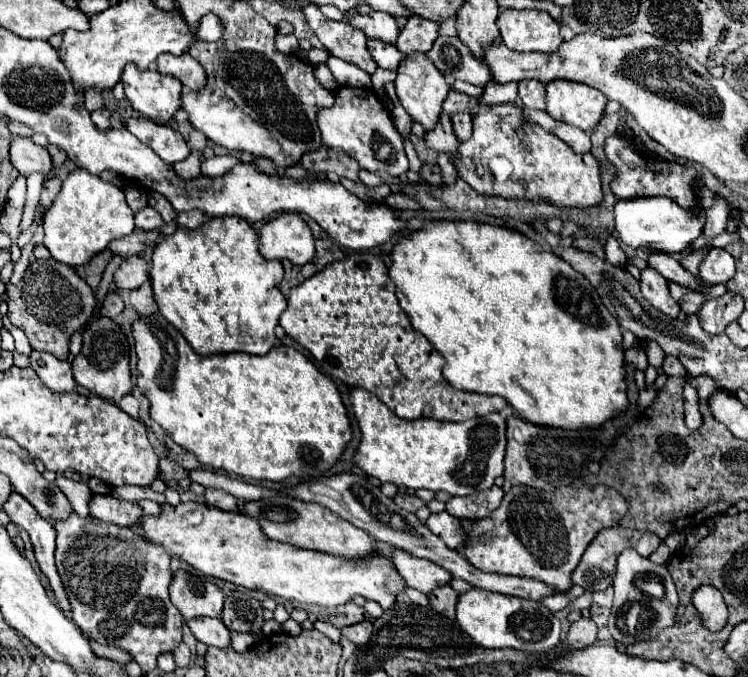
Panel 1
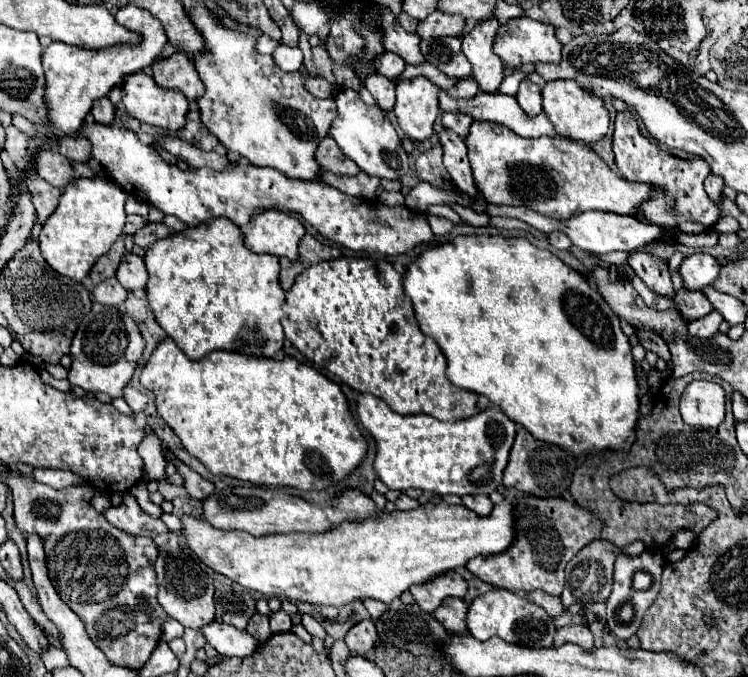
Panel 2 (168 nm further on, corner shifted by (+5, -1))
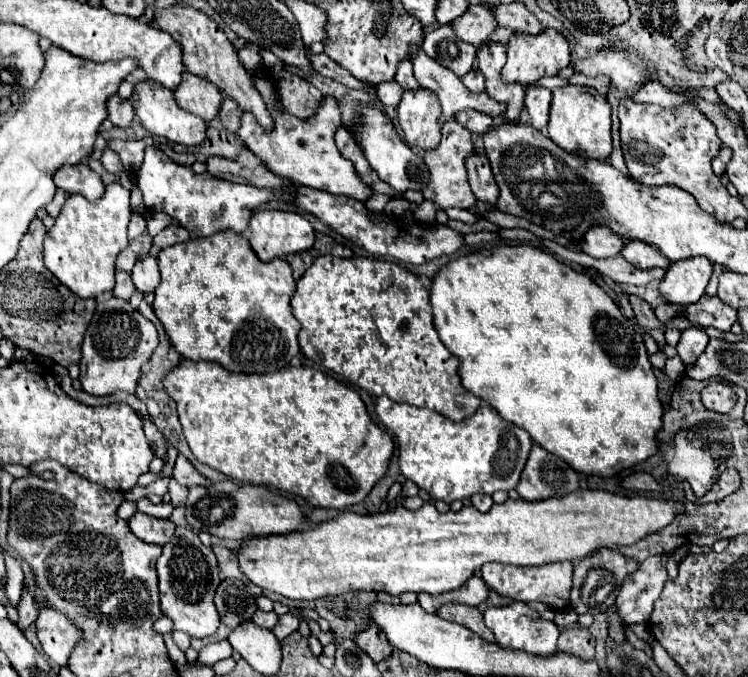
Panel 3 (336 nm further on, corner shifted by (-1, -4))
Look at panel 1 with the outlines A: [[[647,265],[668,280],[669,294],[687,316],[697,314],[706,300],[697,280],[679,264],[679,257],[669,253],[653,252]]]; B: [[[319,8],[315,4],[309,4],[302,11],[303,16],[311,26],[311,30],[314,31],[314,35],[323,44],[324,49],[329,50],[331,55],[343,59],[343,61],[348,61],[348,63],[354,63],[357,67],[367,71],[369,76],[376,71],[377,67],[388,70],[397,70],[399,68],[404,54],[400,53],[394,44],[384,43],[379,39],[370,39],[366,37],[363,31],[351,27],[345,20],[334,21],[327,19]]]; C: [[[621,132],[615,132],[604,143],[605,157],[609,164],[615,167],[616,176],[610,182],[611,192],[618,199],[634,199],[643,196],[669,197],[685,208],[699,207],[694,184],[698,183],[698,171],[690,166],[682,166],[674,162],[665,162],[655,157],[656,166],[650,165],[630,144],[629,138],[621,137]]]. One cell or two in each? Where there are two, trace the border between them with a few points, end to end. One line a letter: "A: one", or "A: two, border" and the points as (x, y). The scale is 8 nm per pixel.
A: two, border (668, 280), (675, 280), (691, 289), (701, 291)
B: two, border (367, 37), (367, 51), (378, 66)
C: one

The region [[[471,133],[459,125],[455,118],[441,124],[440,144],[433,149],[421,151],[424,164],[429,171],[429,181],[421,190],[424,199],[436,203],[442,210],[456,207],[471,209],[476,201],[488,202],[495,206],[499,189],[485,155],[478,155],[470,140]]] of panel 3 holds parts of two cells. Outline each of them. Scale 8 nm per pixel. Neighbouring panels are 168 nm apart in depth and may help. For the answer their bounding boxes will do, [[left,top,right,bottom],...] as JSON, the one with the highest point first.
[[421,118,476,210],[465,154,499,206]]

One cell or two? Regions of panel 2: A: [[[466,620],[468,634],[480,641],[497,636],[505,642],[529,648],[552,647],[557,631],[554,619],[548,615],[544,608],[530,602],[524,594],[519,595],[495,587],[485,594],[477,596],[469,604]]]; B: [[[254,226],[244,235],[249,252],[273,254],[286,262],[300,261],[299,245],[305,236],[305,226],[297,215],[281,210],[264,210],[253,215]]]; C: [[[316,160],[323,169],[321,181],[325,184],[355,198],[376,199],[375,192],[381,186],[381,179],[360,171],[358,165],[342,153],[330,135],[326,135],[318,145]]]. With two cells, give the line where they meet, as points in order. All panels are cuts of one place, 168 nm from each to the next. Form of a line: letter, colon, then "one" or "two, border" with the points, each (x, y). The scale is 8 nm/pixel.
A: one
B: one
C: two, border (323, 171), (326, 170), (339, 175), (353, 175), (360, 172)

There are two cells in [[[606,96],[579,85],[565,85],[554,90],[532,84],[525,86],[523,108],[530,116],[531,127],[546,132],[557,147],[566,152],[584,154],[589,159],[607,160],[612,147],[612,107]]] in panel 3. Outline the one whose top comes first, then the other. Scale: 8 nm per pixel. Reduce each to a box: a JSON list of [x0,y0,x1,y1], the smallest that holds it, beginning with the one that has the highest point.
[[523,84,551,131],[546,85,612,160]]

